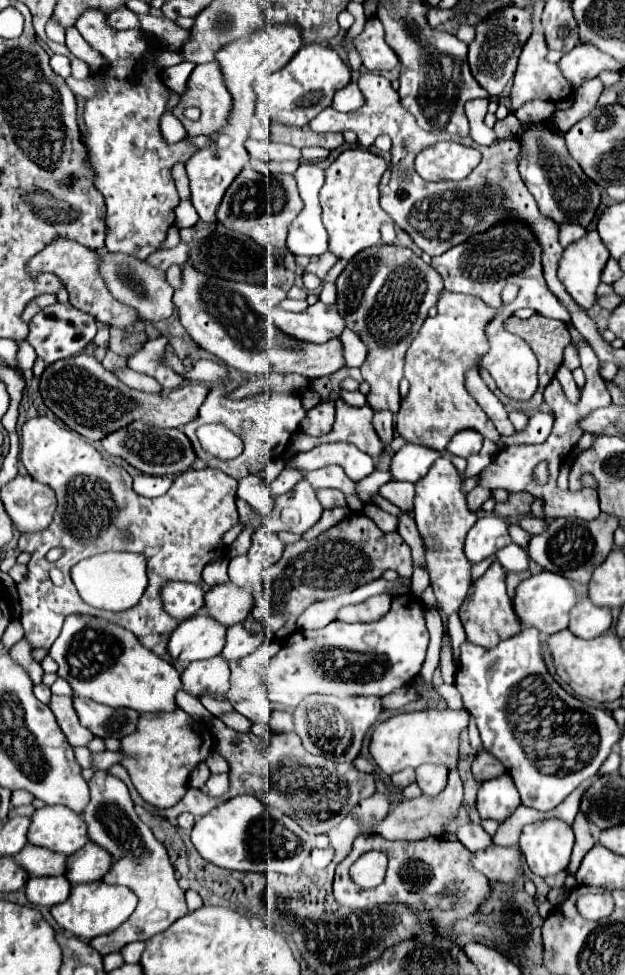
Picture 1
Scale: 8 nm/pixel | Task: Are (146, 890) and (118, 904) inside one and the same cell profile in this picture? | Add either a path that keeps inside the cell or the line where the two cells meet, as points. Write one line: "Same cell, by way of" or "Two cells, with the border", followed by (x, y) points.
Two cells, with the border (97, 938), (117, 930), (123, 922), (126, 922), (133, 915), (139, 903), (139, 897), (130, 888), (107, 884), (103, 882), (103, 879)

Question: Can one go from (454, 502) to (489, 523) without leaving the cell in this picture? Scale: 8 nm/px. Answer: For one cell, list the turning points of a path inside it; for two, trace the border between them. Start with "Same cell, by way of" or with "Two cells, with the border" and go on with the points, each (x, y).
Two cells, with the border (474, 565), (465, 554), (464, 543), (469, 530), (477, 522), (479, 513)

